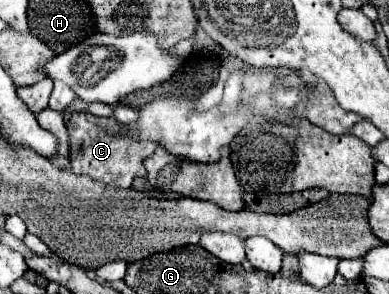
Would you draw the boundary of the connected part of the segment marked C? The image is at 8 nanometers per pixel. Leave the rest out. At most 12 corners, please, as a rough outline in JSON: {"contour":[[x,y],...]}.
{"contour":[[116,119],[66,123],[74,173],[130,187],[156,143],[120,137]]}

